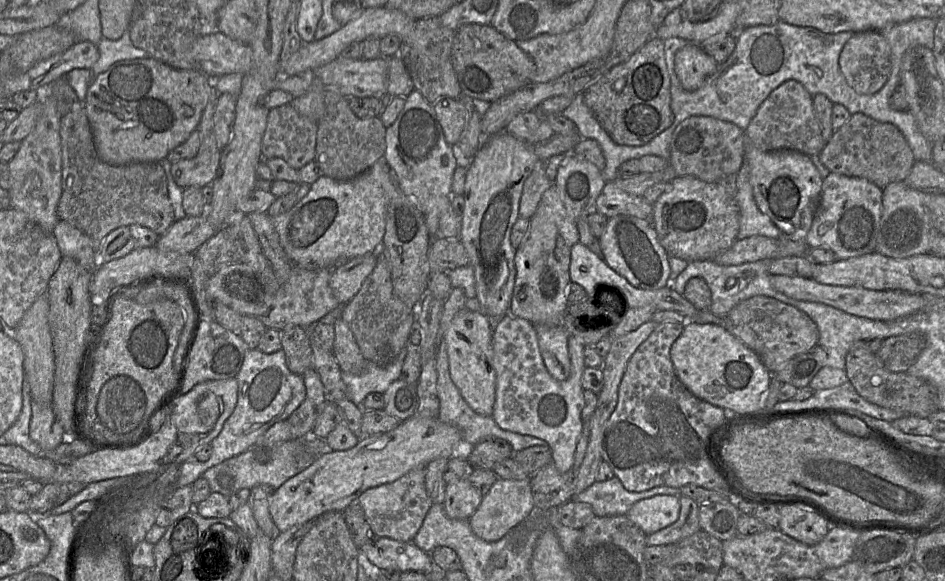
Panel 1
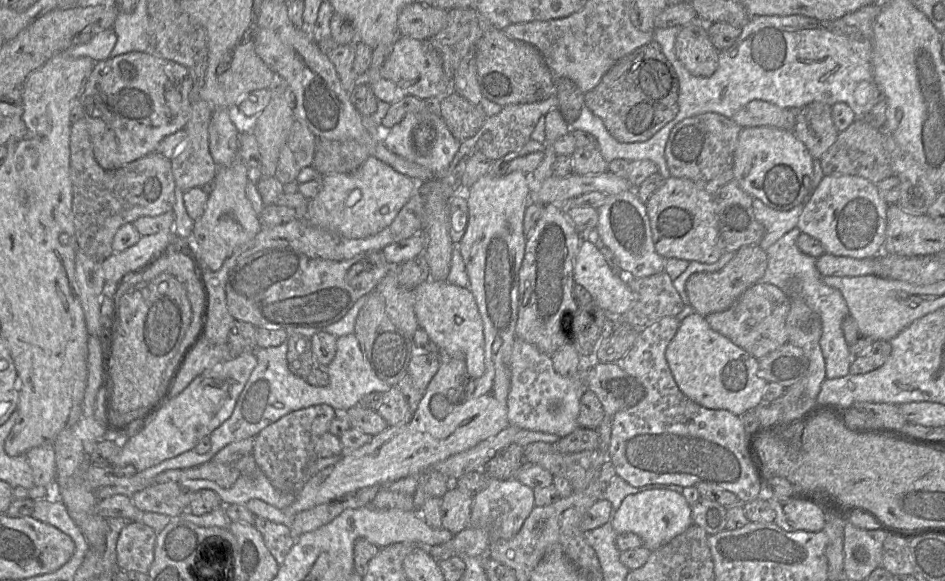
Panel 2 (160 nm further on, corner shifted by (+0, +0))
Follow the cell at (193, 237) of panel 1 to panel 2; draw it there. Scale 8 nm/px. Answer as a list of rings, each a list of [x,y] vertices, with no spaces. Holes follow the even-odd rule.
[[[173,231],[158,232],[142,236],[135,245],[125,251],[114,252],[101,263],[107,288],[112,292],[114,286],[130,271],[143,265],[155,252],[174,237],[176,236]]]

